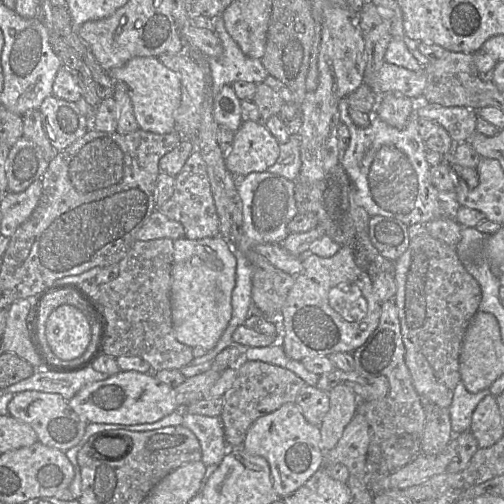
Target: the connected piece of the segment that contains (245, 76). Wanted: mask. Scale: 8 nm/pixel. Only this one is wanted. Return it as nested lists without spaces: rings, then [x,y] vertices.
[[[221,16],[214,19],[215,35],[219,38],[223,53],[219,58],[208,58],[210,89],[214,97],[225,85],[237,81],[264,83],[269,76],[260,59],[244,55],[238,44],[228,34]]]

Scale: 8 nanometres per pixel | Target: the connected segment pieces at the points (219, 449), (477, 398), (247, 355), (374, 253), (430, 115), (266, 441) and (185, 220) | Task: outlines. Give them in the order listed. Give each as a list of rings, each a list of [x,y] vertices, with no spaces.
[[[183,414],[182,426],[194,433],[201,446],[201,461],[205,466],[219,465],[231,447],[225,441],[220,417]]]
[[[463,381],[458,383],[454,391],[452,403],[449,407],[451,428],[455,435],[469,431],[472,414],[476,406],[489,394],[489,388],[477,393],[471,393],[466,389]]]
[[[276,335],[272,345],[267,347],[247,347],[243,353],[243,360],[247,361],[262,361],[269,364],[274,364],[286,368],[294,372],[306,384],[316,386],[319,375],[309,372],[303,365],[302,361],[297,361],[289,358],[281,344],[281,338]]]
[[[341,164],[335,166],[323,179],[315,182],[295,181],[294,197],[298,213],[314,213],[318,220],[316,228],[323,230],[323,235],[330,237],[332,240],[352,250],[356,265],[368,276],[373,279],[383,272],[391,272],[394,274],[394,262],[383,257],[376,247],[372,244],[369,236],[369,227],[364,230],[357,230],[351,216],[350,202],[350,179]]]
[[[425,100],[417,101],[417,112],[420,118],[437,121],[443,126],[455,144],[468,141],[477,132],[478,113],[468,107],[445,107],[430,104]]]
[[[285,403],[277,410],[256,419],[249,427],[243,449],[263,457],[269,464],[273,488],[279,499],[293,494],[320,467],[324,466],[324,451],[320,448],[318,426],[309,423],[296,403]]]
[[[198,150],[187,159],[181,172],[175,177],[172,196],[161,205],[160,213],[168,219],[179,222],[185,230],[185,238],[199,240],[220,236],[220,222],[211,191],[206,164]]]

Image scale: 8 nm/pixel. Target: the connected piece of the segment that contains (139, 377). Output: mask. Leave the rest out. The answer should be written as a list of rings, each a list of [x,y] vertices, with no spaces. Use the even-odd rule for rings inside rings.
[[[120,371],[105,380],[88,384],[67,402],[81,419],[99,424],[150,424],[179,410],[174,388],[161,383],[153,373],[137,371]]]

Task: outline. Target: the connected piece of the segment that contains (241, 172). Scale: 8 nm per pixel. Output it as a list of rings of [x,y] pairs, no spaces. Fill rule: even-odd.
[[[242,122],[235,133],[232,149],[225,157],[226,167],[236,178],[245,177],[253,172],[266,172],[279,156],[279,145],[263,122]]]

